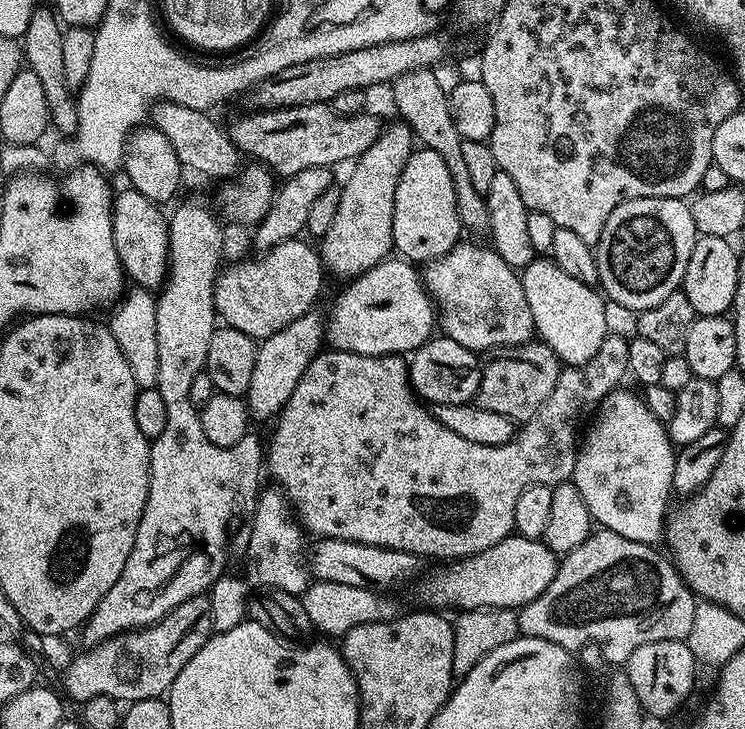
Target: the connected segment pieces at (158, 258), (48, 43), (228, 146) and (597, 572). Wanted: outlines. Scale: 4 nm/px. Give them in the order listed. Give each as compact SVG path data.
M125 187L125 192L117 191L112 201L112 229L114 230L114 246L118 250L118 258L120 259L120 265L124 267L125 277L137 288L147 288L149 290L159 290L164 287L164 281L168 279L168 221L169 217L164 216L165 209L159 204L150 202L150 198L146 198L142 194L138 194L138 190L134 190L132 187Z
M37 7L36 13L30 18L30 26L26 26L22 37L22 56L31 72L38 76L42 84L43 93L48 103L48 118L51 127L61 133L64 138L75 136L78 130L78 100L73 89L68 87L66 78L66 62L62 58L64 33L61 21L51 7Z
M158 100L152 105L150 124L170 138L170 146L174 146L178 162L187 171L189 168L200 176L213 176L219 182L224 182L241 171L242 154L228 137L227 131L223 127L219 128L210 117L208 112L190 110L190 106L178 106L178 102Z
M605 530L593 531L592 536L586 538L586 542L582 542L582 546L578 546L578 550L567 553L557 563L554 582L550 582L550 586L546 586L546 590L542 590L542 594L538 594L538 598L534 598L534 602L525 604L523 608L519 609L519 631L526 636L542 638L546 642L554 642L557 648L567 648L573 654L579 653L580 649L593 644L607 663L609 660L610 663L620 664L620 666L627 665L630 654L634 654L634 650L638 650L638 646L646 646L646 642L687 641L690 634L690 626L694 622L694 610L698 603L697 597L690 591L688 584L681 578L680 573L677 572L675 563L667 555L664 555L665 557L659 556L655 551L657 549L653 545L643 544L640 541L631 541L618 533Z

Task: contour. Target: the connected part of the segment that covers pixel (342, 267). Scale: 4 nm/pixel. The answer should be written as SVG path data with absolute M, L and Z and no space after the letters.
M395 122L381 131L371 144L351 165L352 173L340 188L338 214L330 222L330 230L318 244L320 263L336 276L355 278L369 272L393 251L392 227L394 226L394 190L398 178L414 151L414 137L408 123Z

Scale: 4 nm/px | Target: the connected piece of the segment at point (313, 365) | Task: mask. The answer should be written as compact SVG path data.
M609 334L598 346L598 354L590 358L585 364L569 364L561 367L558 374L558 382L554 382L554 394L538 406L538 414L531 416L529 420L517 431L510 442L502 446L481 446L479 442L469 442L467 438L461 438L454 434L454 430L446 430L442 422L436 420L432 413L422 403L419 396L412 390L410 383L410 364L403 355L398 356L363 356L362 354L350 354L349 352L338 352L335 350L321 350L302 374L302 378L295 386L289 401L281 409L278 419L275 421L276 429L272 432L272 441L266 444L266 472L277 480L279 491L286 497L287 503L294 509L297 521L309 533L313 532L316 538L346 538L350 542L362 542L366 546L382 546L390 550L402 550L415 556L431 558L431 556L452 556L448 558L463 558L473 556L482 550L490 550L498 542L513 535L516 523L514 522L514 505L531 484L566 484L572 479L575 469L575 460L578 449L578 434L576 438L576 427L580 419L591 413L593 409L601 405L612 392L624 384L624 376L629 375L628 359L630 350L629 341L616 334Z

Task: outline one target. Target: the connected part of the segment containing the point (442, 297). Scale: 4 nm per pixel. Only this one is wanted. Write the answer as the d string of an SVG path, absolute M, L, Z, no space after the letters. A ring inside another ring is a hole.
M457 242L445 256L429 260L422 268L424 286L438 309L443 335L477 354L529 343L536 336L536 327L521 273L502 262L495 248L464 243Z

